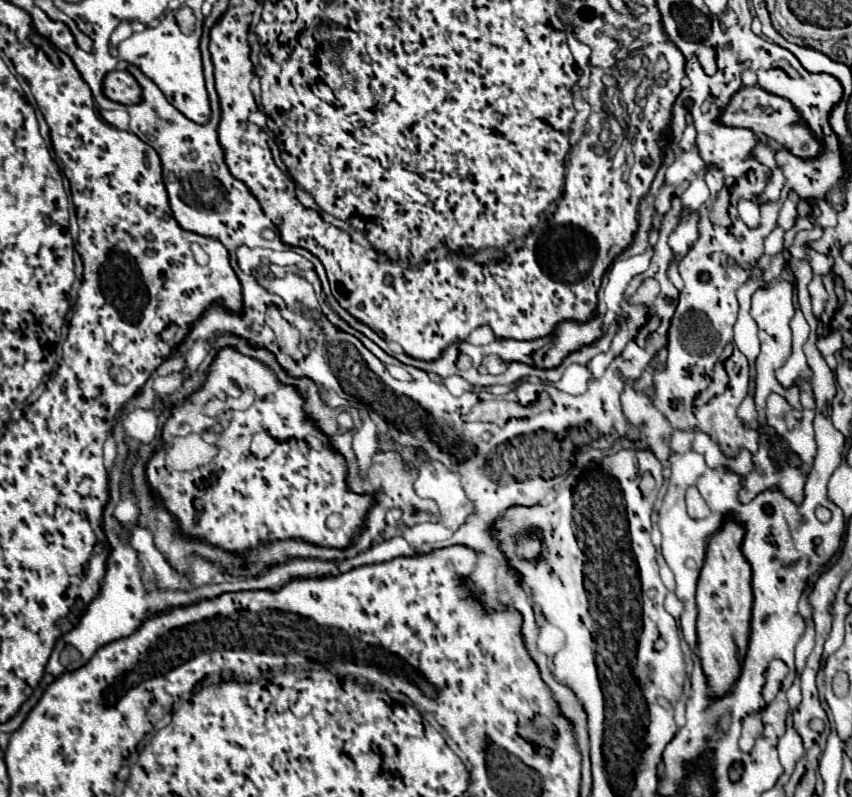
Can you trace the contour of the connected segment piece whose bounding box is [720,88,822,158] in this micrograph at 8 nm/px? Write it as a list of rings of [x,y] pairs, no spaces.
[[[740,88],[732,96],[732,100],[724,108],[724,112],[720,114],[720,122],[726,126],[740,126],[740,128],[750,128],[752,132],[762,132],[762,134],[774,138],[776,142],[780,142],[794,156],[800,156],[800,158],[812,158],[822,150],[820,142],[812,136],[808,126],[800,120],[794,106],[788,100],[778,98],[762,88]]]

